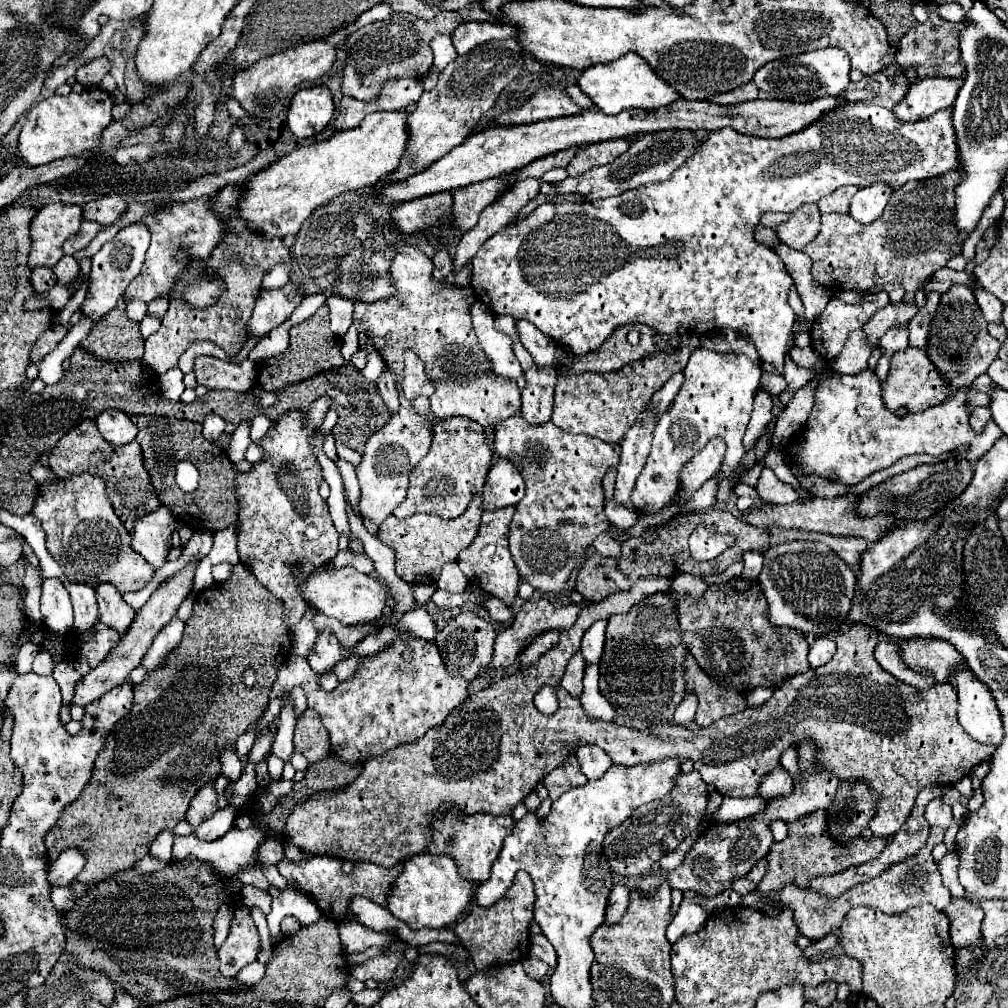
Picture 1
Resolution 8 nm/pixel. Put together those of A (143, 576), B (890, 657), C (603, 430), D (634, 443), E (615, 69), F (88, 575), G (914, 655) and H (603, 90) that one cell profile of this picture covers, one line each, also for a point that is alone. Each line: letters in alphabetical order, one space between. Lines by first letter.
A F
B
C
D
E H
G

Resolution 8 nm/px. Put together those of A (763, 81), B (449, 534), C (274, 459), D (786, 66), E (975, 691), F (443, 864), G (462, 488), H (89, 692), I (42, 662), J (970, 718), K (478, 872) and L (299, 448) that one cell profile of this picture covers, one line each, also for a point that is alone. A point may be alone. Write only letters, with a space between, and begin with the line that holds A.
A D
B
C L
E J
F
G
H
I
K

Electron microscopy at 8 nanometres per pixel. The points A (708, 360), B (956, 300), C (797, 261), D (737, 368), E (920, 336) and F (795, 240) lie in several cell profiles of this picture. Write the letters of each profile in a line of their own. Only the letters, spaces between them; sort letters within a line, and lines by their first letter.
A D
B
C
E
F

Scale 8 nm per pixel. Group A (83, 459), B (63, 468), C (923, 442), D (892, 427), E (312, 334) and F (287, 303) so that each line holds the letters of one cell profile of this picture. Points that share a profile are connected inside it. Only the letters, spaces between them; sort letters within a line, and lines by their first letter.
A B
C D
E
F

